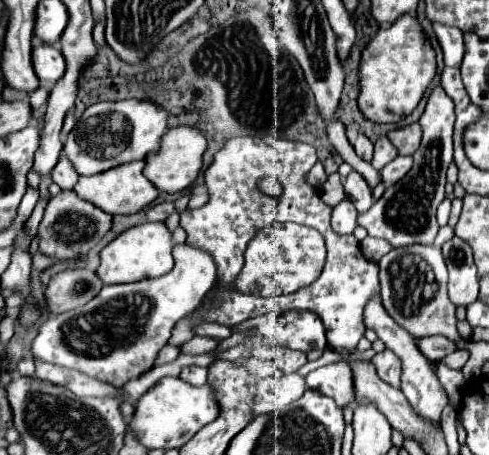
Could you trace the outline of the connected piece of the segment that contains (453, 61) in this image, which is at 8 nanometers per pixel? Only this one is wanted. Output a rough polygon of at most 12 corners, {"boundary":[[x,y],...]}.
{"boundary":[[433,23],[445,65],[459,67],[465,53],[459,29]]}

